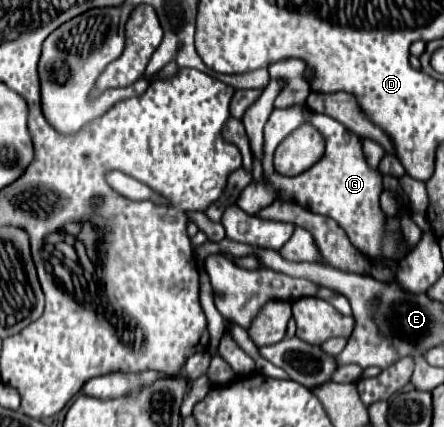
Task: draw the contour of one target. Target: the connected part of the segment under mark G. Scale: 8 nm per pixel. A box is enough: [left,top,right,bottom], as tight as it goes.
[237,104,385,260]

